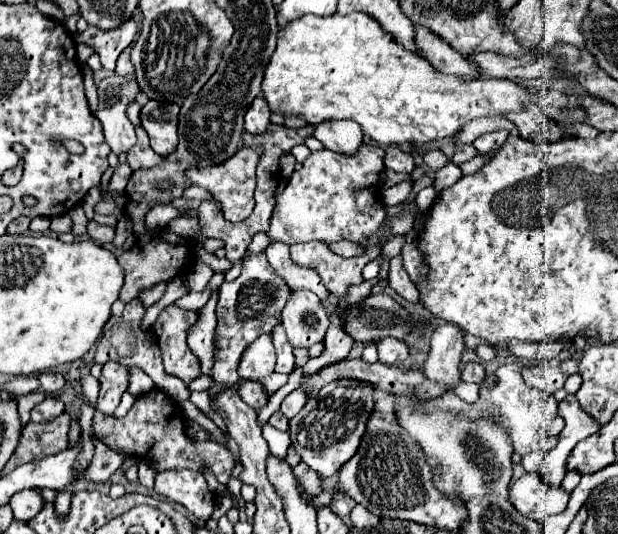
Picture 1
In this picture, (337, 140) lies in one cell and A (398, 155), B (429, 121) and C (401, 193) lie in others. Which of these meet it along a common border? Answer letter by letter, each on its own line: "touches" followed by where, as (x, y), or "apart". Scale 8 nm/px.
A: apart
B: touches (342, 119)
C: apart

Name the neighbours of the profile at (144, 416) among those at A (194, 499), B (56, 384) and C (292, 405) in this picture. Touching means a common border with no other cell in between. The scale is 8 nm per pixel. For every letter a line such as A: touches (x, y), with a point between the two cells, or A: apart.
A: touches (180, 469)
B: apart
C: apart

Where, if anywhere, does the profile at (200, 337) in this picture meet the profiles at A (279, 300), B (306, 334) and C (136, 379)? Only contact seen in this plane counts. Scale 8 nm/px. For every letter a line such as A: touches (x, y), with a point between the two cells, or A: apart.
A: touches (214, 331)
B: apart
C: apart

